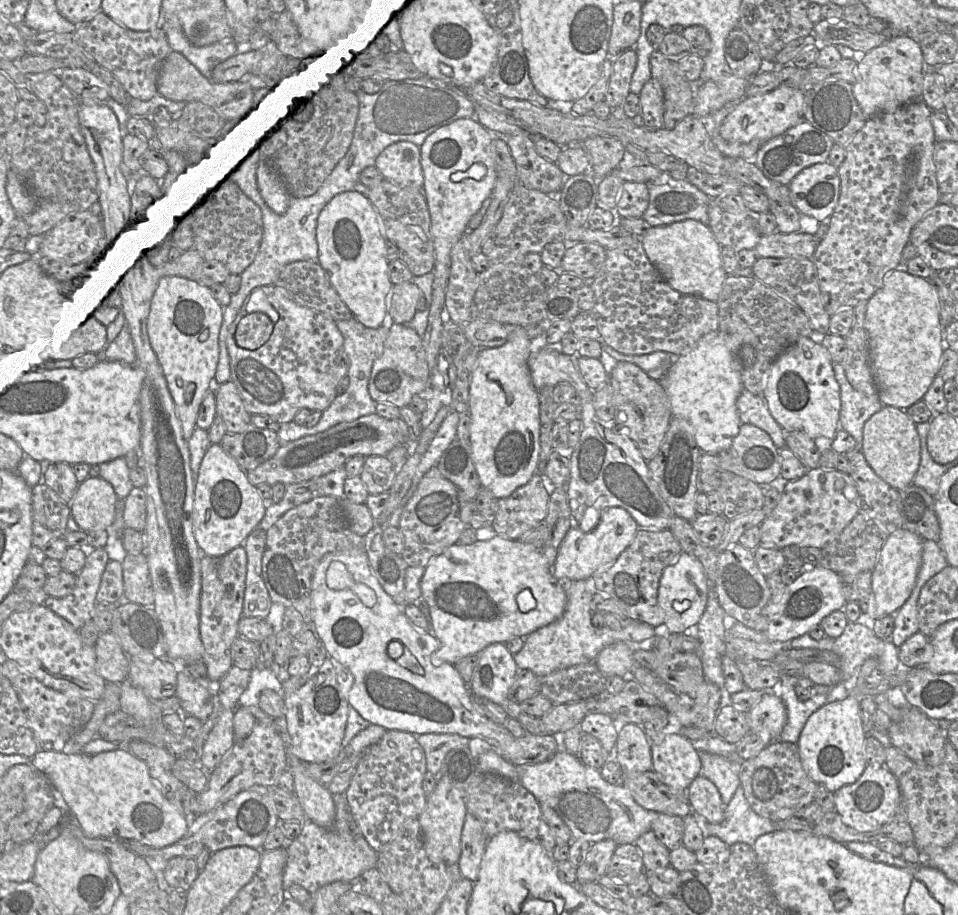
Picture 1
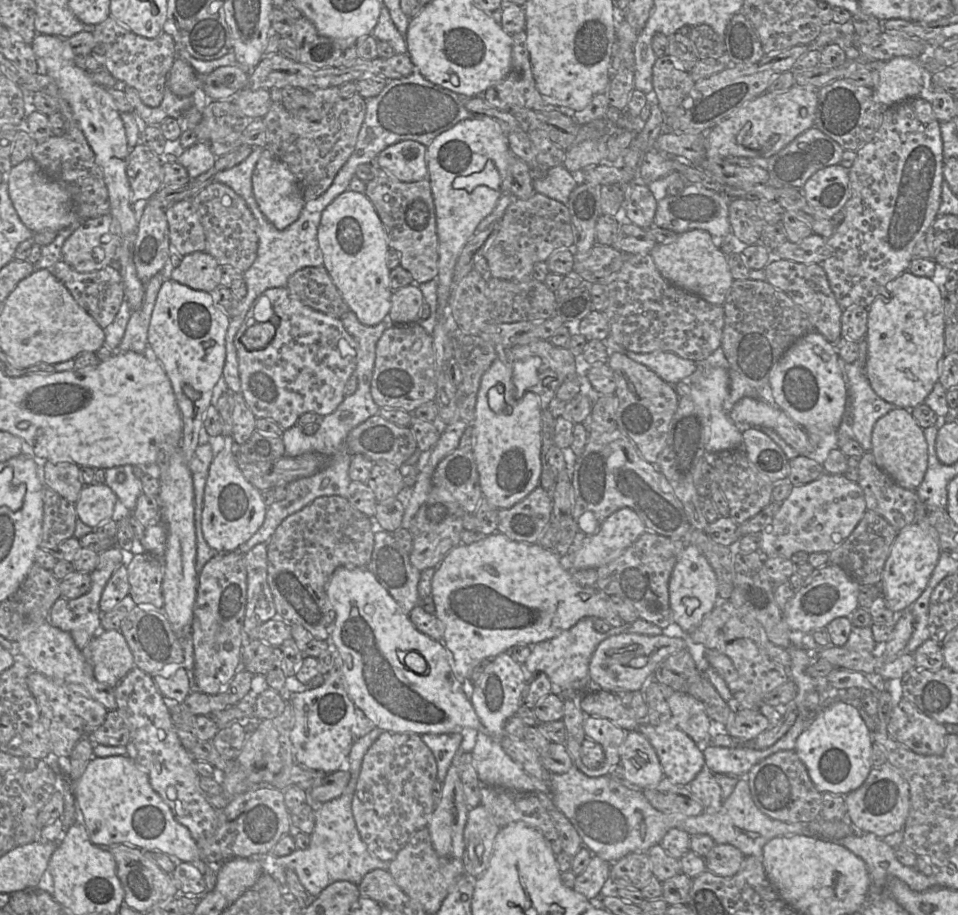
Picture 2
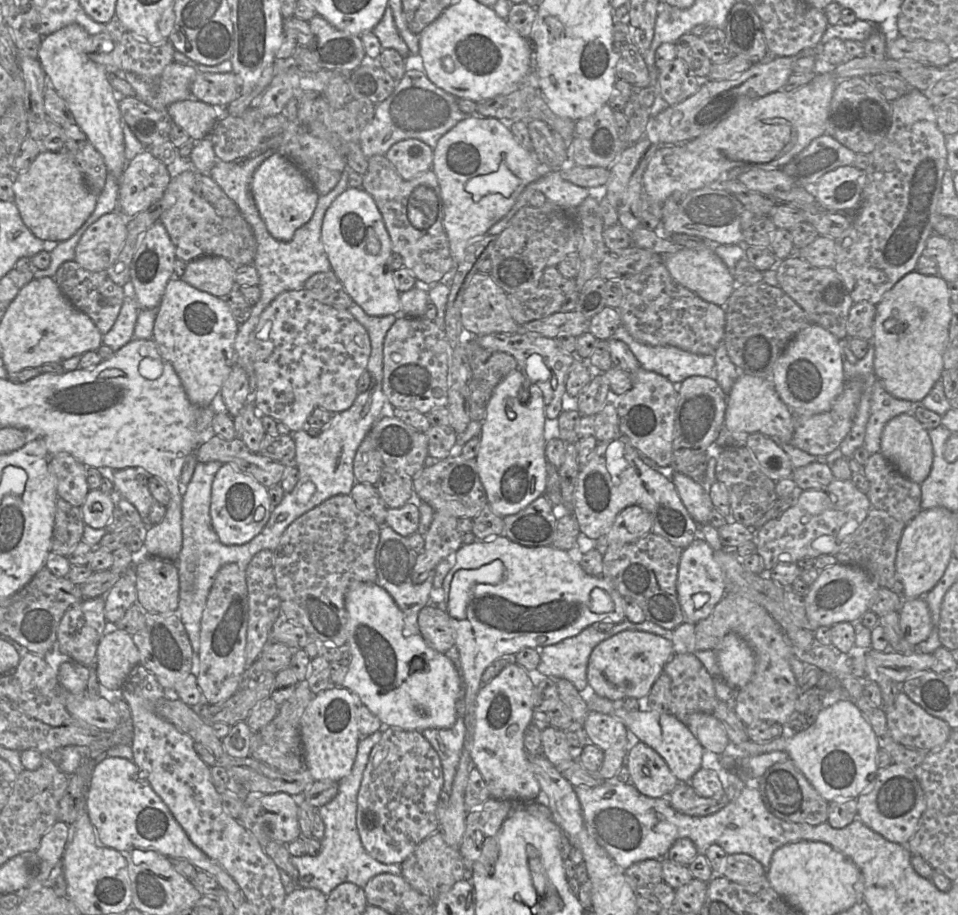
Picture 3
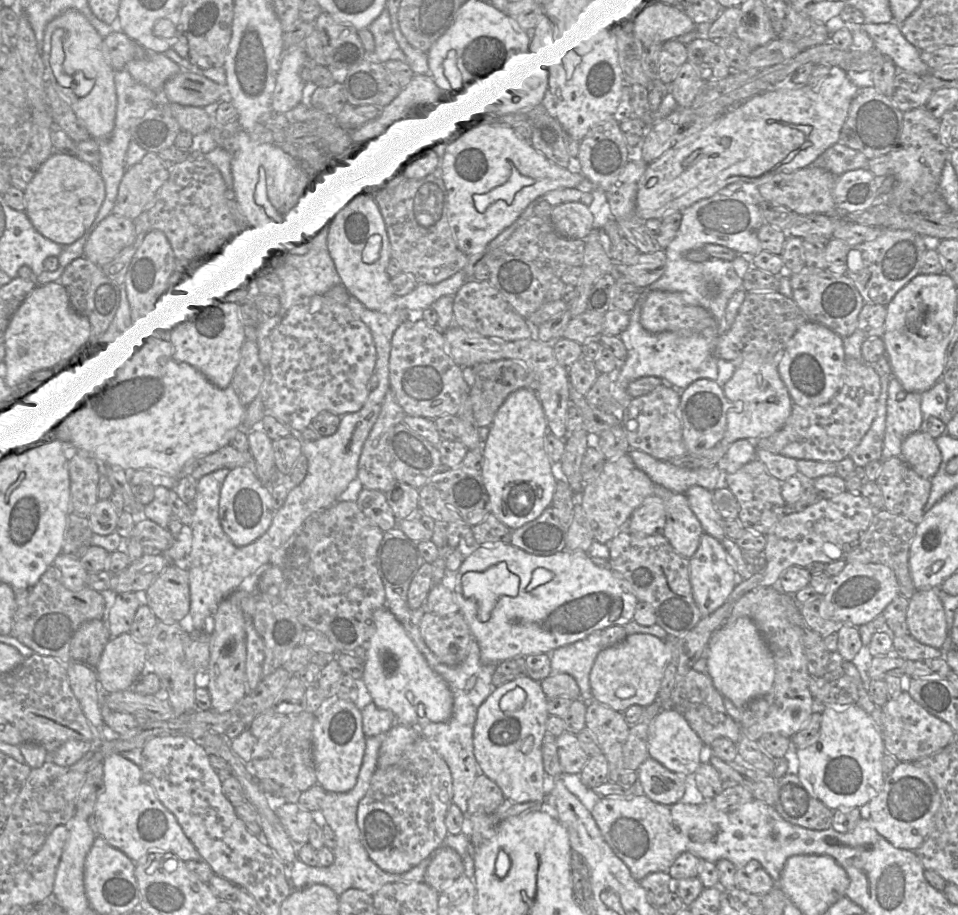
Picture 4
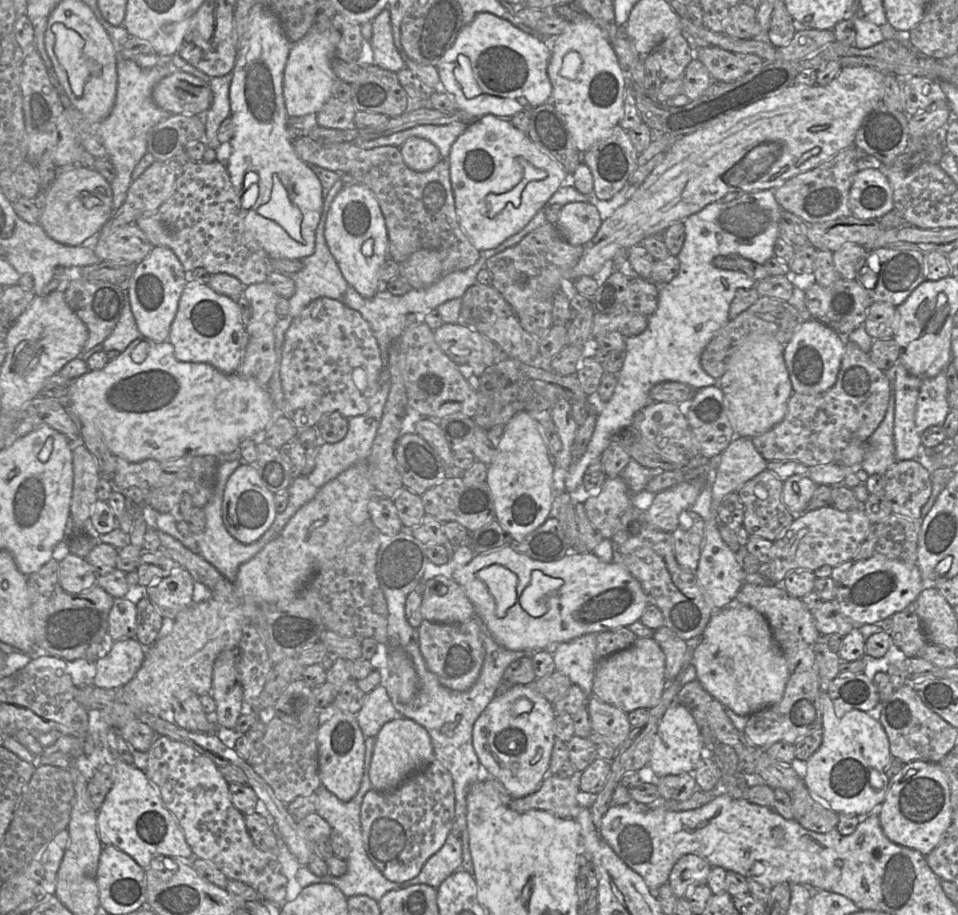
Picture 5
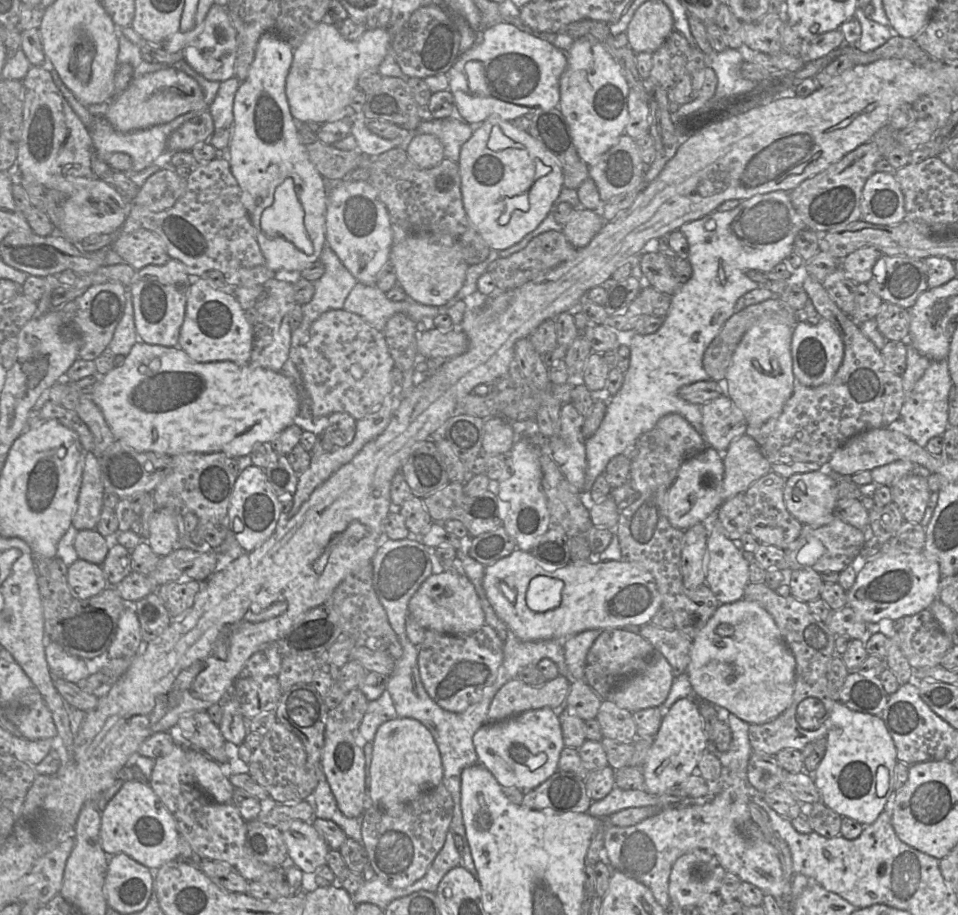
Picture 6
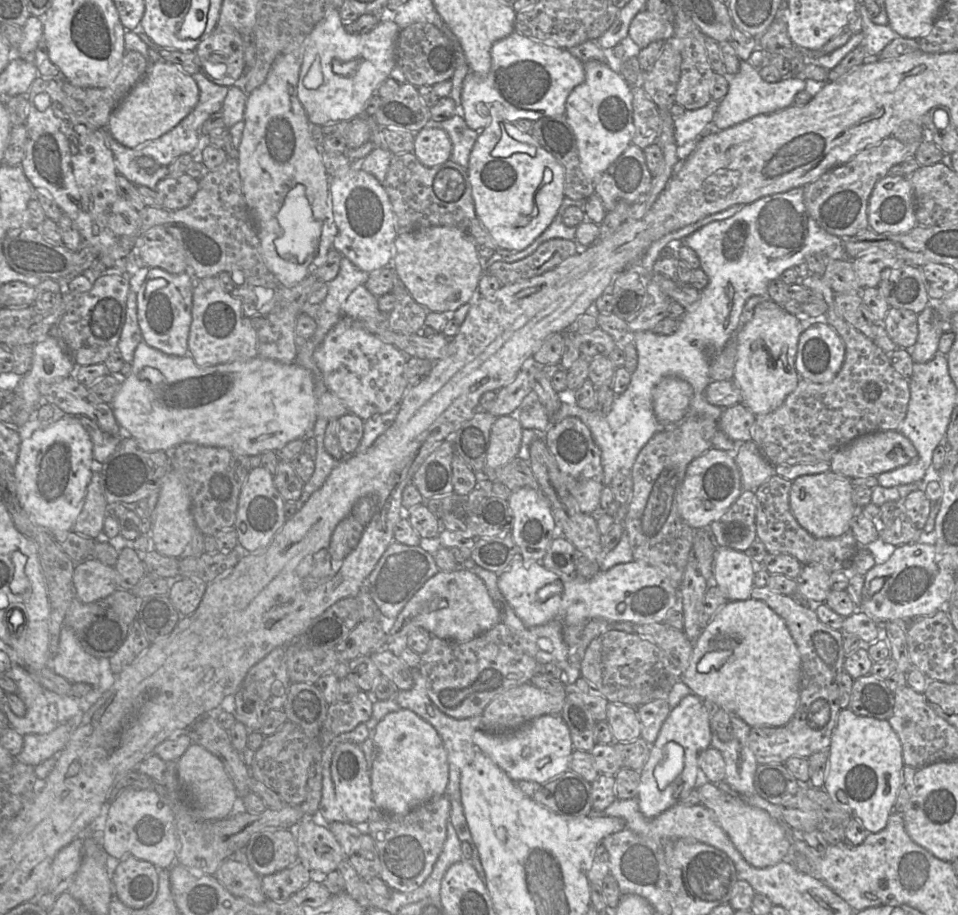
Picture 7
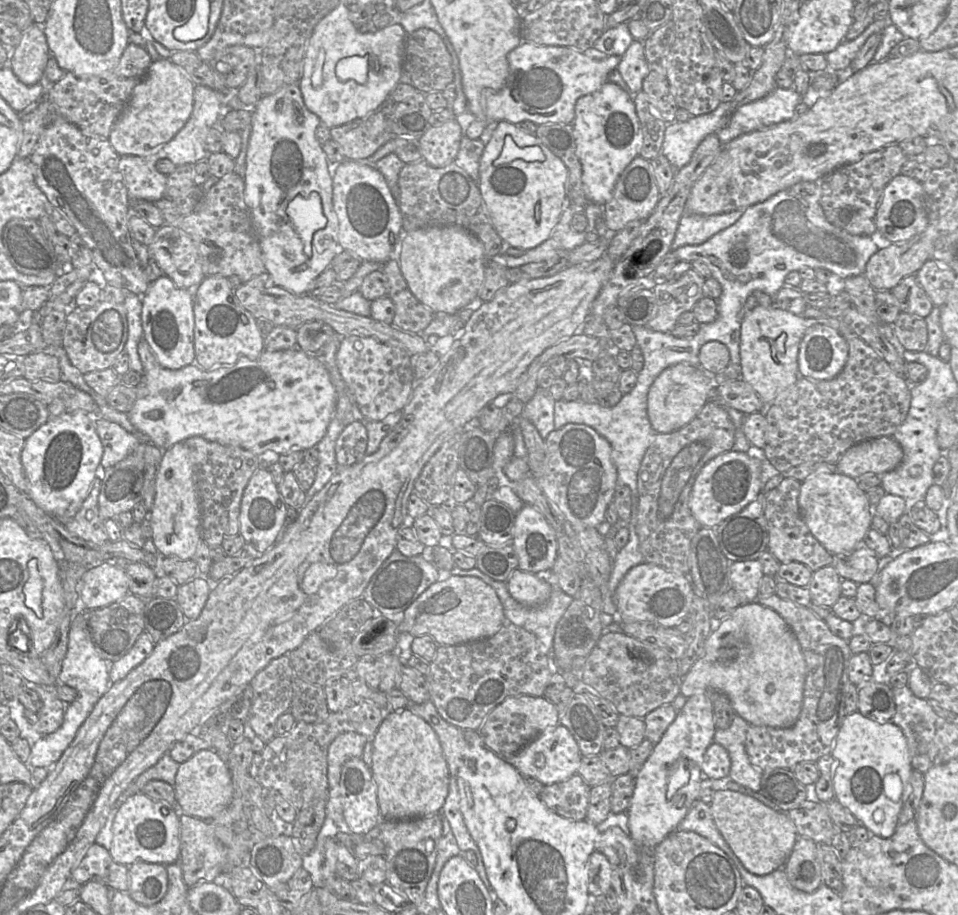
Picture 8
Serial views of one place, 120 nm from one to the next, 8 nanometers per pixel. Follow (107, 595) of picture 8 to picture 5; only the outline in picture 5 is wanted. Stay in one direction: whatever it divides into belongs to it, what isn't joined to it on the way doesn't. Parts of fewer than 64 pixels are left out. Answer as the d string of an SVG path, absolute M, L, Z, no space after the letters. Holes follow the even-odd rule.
M69 553L59 561L59 582L69 594L79 594L97 585L98 575L85 558Z

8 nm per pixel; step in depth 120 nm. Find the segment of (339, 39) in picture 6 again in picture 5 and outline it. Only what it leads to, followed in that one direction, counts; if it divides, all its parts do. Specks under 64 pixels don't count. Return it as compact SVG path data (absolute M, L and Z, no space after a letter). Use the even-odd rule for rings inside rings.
M330 29L324 32L308 33L292 44L283 77L283 97L288 117L304 117L317 114L333 96L332 87L336 75L331 68L331 60L337 48L331 41Z

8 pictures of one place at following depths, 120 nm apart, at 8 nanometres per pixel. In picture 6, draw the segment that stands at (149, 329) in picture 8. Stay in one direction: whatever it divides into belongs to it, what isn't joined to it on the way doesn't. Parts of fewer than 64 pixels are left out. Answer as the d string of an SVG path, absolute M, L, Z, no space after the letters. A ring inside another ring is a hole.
M171 258L165 265L148 265L137 271L130 291L133 298L135 327L144 342L167 347L178 346L191 285L186 266L176 259Z

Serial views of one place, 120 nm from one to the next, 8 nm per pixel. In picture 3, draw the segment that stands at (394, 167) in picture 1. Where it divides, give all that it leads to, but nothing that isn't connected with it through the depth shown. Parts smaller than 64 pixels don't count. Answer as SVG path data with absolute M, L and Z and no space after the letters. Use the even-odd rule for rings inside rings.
M411 138L394 144L385 156L404 180L411 180L432 169L434 153L426 143Z

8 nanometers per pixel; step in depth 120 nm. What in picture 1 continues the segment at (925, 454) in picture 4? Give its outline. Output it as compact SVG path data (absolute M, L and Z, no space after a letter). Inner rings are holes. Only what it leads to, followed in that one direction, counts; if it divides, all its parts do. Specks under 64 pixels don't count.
M884 406L864 424L862 452L875 473L897 490L913 483L921 460L920 437L916 424L903 409Z

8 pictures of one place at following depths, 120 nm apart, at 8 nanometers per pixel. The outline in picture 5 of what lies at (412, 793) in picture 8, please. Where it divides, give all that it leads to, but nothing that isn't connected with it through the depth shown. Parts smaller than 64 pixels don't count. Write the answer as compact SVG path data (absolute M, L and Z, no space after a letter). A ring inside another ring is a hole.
M408 718L394 719L384 724L375 739L369 778L377 792L395 790L412 773L426 768L435 760L431 738L426 729Z

